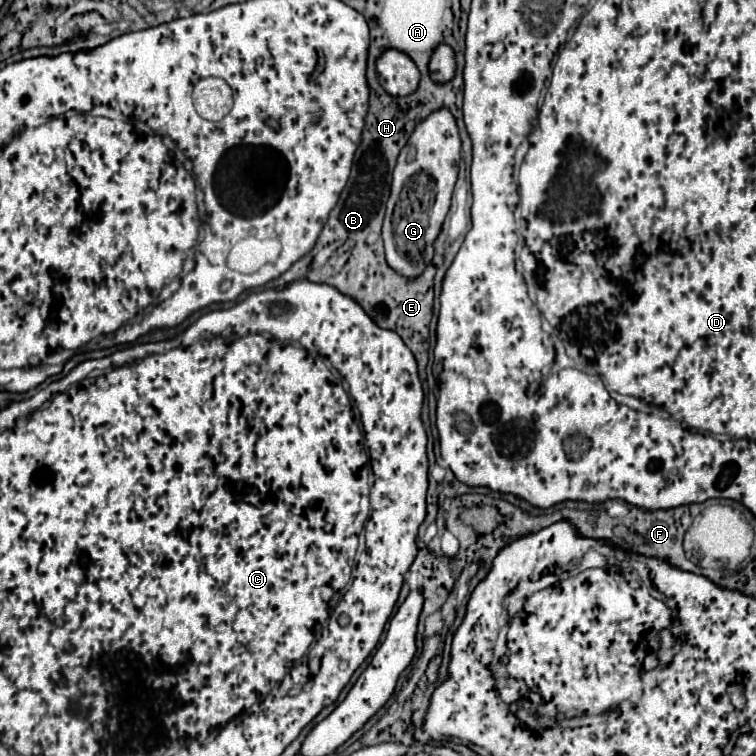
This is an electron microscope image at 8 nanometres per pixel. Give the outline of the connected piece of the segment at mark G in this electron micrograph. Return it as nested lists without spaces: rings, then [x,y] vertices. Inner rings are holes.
[[[446,107],[432,111],[426,119],[422,119],[400,151],[392,175],[394,179],[382,227],[386,261],[396,273],[412,279],[418,277],[430,263],[434,253],[432,243],[438,237],[442,221],[450,207],[452,189],[458,177],[460,153],[462,141],[458,135],[458,125],[454,115]]]

